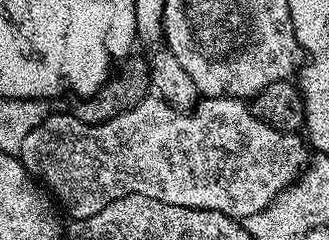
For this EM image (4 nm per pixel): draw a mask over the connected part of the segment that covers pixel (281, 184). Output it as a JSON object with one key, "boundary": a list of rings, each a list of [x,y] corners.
{"boundary":[[[149,96],[130,112],[122,112],[122,116],[114,116],[114,120],[97,126],[78,120],[71,112],[49,113],[48,119],[26,136],[18,157],[28,173],[72,220],[94,216],[94,212],[102,212],[106,204],[131,194],[150,196],[162,200],[162,204],[213,210],[245,220],[266,209],[300,177],[301,171],[309,165],[310,146],[299,133],[287,134],[270,128],[247,101],[239,98],[201,97],[193,109],[186,111],[176,110],[159,96]]]}

